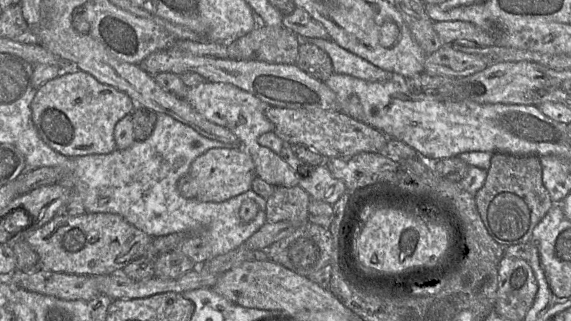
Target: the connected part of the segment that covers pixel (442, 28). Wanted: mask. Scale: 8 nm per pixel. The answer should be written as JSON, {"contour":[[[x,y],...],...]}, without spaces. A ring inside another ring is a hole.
{"contour":[[[465,21],[434,22],[434,29],[443,44],[452,44],[459,39],[475,41],[479,46],[493,46],[493,38],[478,26]]]}

